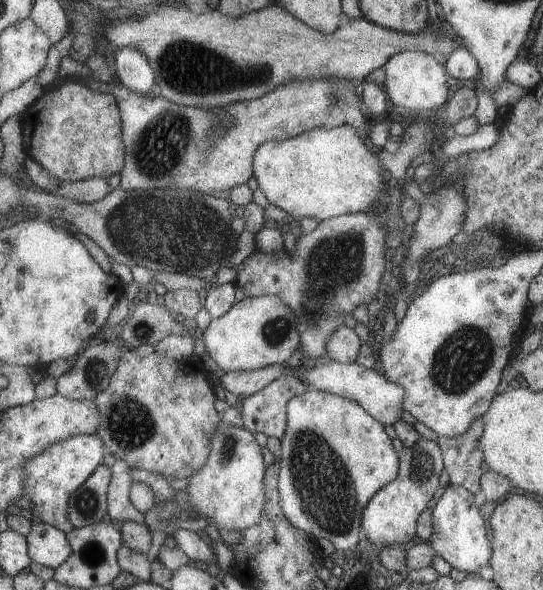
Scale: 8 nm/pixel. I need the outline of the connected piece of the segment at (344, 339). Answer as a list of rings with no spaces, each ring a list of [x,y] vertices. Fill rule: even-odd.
[[[341,324],[329,334],[324,346],[325,354],[332,361],[350,364],[355,361],[360,345],[353,329]]]

